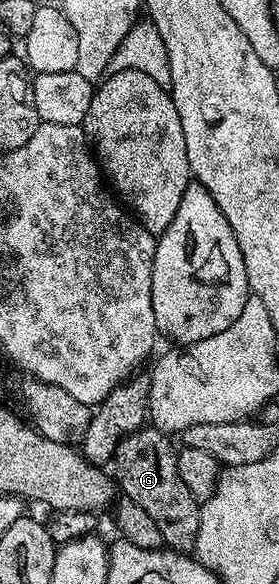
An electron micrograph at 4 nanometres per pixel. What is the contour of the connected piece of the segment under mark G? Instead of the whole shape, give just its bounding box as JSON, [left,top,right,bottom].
[110,424,200,552]

